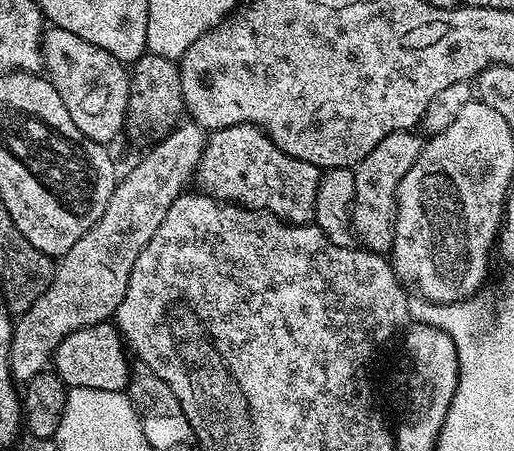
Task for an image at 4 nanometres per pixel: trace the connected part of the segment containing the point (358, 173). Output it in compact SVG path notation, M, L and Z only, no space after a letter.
M414 130L389 133L355 168L355 204L351 206L351 226L362 246L377 255L386 256L395 240L395 190L401 185L405 173L413 169L424 140Z

